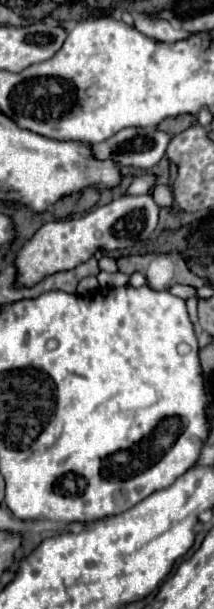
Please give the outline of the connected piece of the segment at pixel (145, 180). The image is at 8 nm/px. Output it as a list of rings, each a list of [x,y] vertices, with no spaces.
[[[145,172],[145,174],[141,174],[141,176],[137,176],[137,178],[133,180],[133,184],[129,186],[127,194],[147,194],[147,192],[155,186],[155,180],[157,180],[155,174]]]

